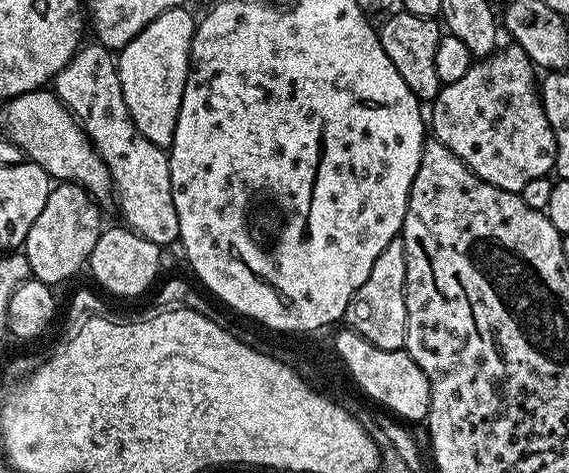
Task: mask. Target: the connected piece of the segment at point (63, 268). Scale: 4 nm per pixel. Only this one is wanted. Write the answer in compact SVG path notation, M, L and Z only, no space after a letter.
M58 182L51 187L48 202L44 202L40 218L32 222L32 230L28 230L24 245L24 254L30 263L30 275L33 279L59 286L65 280L72 279L81 268L83 271L87 267L92 246L96 246L104 230L97 207L99 205L81 184Z

